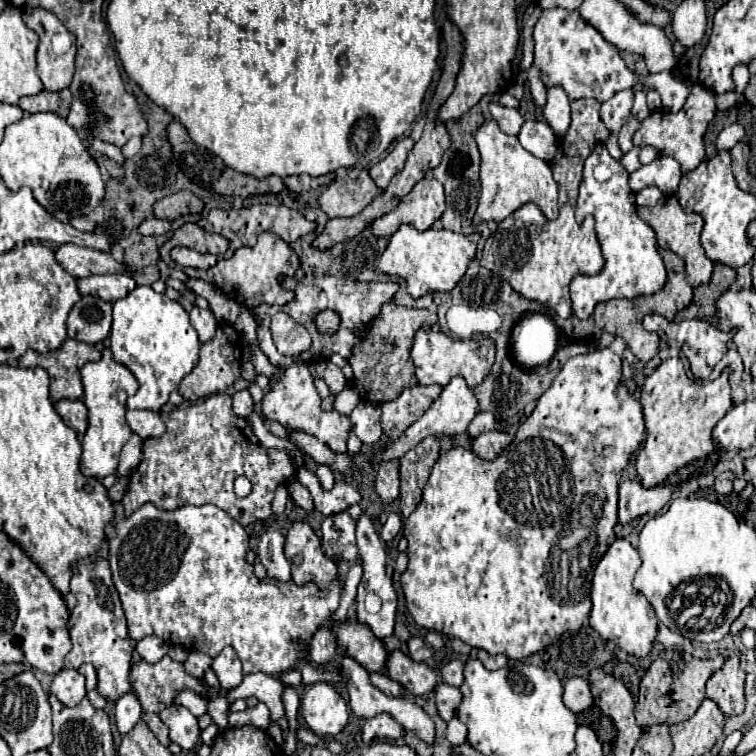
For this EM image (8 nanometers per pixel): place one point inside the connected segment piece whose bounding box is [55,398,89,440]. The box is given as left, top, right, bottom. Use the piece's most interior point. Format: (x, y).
(74, 414)

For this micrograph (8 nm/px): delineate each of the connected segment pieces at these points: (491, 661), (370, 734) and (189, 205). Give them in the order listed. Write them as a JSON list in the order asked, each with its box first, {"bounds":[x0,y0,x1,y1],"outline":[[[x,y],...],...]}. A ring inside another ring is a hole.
[{"bounds":[477,650,507,670],"outline":[[[479,650],[479,652],[477,652],[477,658],[483,662],[483,666],[485,666],[487,670],[499,670],[499,668],[503,668],[503,666],[507,664],[507,656],[503,656],[503,654],[491,656],[491,654],[487,654],[485,650]]]},{"bounds":[361,714,405,744],"outline":[[[379,714],[375,718],[365,720],[363,728],[361,728],[361,736],[365,744],[371,744],[373,740],[387,740],[387,742],[395,742],[399,738],[403,738],[405,730],[399,726],[399,722],[395,722],[395,718],[391,718],[391,714]]]},{"bounds":[155,192,203,220],"outline":[[[179,192],[179,194],[169,194],[167,198],[161,198],[155,204],[155,216],[165,218],[165,220],[175,220],[181,214],[195,214],[203,210],[201,198],[197,198],[193,192]]]}]

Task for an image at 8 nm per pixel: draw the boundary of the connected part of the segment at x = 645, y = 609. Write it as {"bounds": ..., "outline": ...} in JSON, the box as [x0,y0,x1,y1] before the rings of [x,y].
{"bounds":[589,538,657,656],"outline":[[[617,538],[603,558],[597,562],[591,582],[591,612],[589,612],[589,624],[603,640],[613,640],[621,650],[635,654],[635,656],[647,656],[655,634],[657,634],[657,616],[647,598],[633,588],[633,576],[637,568],[641,566],[641,558],[637,548],[631,546],[629,540]]]}

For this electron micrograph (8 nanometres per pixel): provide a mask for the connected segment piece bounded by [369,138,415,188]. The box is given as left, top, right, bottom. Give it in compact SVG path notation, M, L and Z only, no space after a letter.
M401 138L397 144L395 144L395 148L381 160L381 162L377 162L375 166L371 166L371 170L369 170L369 174L371 174L371 178L375 180L375 184L379 186L379 188L387 188L387 184L389 184L389 180L403 168L403 164L405 164L405 160L407 160L407 154L409 154L409 150L413 148L413 140L411 138Z

